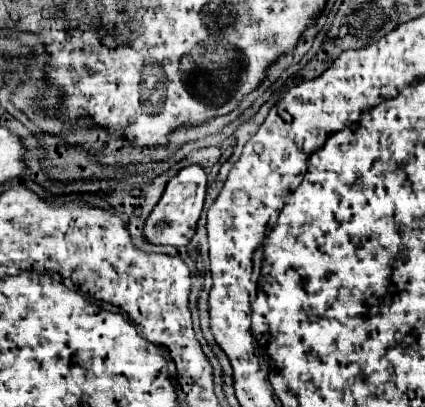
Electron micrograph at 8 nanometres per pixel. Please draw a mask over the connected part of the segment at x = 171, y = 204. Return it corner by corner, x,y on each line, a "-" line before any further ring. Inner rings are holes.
188,166
182,168
166,186
166,192
162,194
160,202
148,216
144,224
144,238
150,244
162,244
162,246
186,246
194,232
196,232
196,222
200,218
202,206
204,206
204,196
206,196
206,174
200,166

